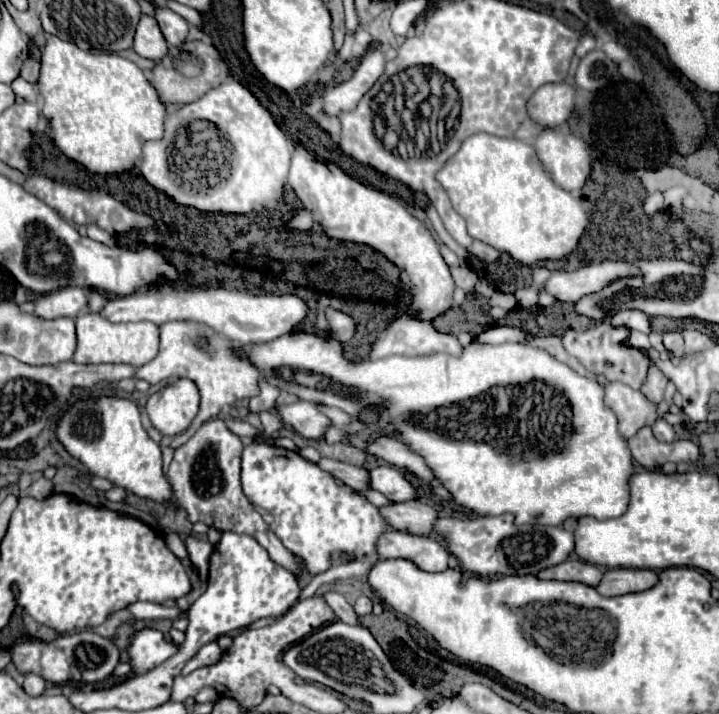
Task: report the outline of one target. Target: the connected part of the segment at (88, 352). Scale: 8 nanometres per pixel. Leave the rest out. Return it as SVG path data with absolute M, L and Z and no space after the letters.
M85 313L75 319L77 325L77 349L73 355L75 363L127 363L141 367L155 359L159 351L159 325L151 321L137 323L111 323L99 313Z

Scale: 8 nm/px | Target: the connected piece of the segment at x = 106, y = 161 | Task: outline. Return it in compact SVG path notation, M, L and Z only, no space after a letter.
M51 37L41 51L41 77L39 95L43 97L43 115L51 119L55 145L73 161L85 165L93 173L127 173L137 167L143 145L163 137L163 123L167 119L167 107L159 99L159 93L147 79L147 75L129 59L115 53L93 55L81 51L75 43Z

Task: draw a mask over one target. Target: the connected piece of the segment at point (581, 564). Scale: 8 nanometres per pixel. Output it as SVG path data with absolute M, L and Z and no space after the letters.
M577 559L577 561L563 561L559 565L547 567L539 571L537 577L539 579L559 579L559 581L579 581L579 583L595 587L601 581L603 571L597 565Z

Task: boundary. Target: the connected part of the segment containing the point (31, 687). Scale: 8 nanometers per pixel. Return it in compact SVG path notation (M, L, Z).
M25 675L25 683L23 683L23 689L25 689L25 693L27 695L31 695L31 697L37 697L37 695L41 695L43 693L43 689L45 689L45 681L39 677L39 675Z

